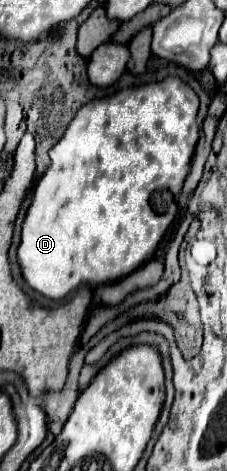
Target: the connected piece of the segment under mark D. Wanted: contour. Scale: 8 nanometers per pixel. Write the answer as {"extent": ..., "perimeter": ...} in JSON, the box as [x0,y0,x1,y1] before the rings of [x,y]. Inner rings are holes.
{"extent":[17,76,199,298],"perimeter":[[[171,76],[165,78],[163,82],[153,82],[153,84],[143,84],[143,86],[135,86],[135,88],[125,88],[121,92],[117,92],[111,100],[101,98],[101,100],[93,100],[89,104],[85,104],[83,108],[79,108],[79,112],[75,114],[75,118],[71,120],[71,124],[67,126],[63,138],[49,150],[51,156],[51,166],[47,168],[47,172],[39,178],[35,190],[33,190],[33,202],[27,210],[25,222],[23,222],[23,234],[21,234],[21,244],[17,248],[17,262],[21,266],[21,274],[27,280],[27,284],[41,292],[47,298],[65,298],[71,290],[77,290],[81,284],[109,284],[109,282],[117,282],[125,276],[129,276],[131,272],[135,272],[139,266],[143,266],[157,250],[159,242],[163,240],[167,228],[171,226],[171,222],[177,216],[179,204],[179,192],[183,188],[183,182],[187,178],[189,172],[189,164],[195,152],[195,144],[199,138],[199,126],[195,122],[197,118],[197,110],[199,110],[199,98],[197,94],[179,78]]]}

